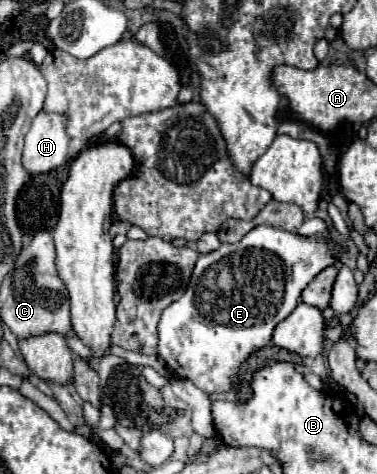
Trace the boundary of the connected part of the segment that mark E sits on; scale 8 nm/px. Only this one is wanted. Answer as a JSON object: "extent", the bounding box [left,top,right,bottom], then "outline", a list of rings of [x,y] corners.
{"extent":[159,226,345,394],"outline":[[[259,226],[243,236],[243,240],[237,244],[221,244],[219,250],[201,254],[187,292],[161,314],[159,356],[165,360],[169,374],[175,378],[189,378],[207,394],[231,390],[239,382],[237,372],[241,362],[245,362],[257,348],[271,344],[273,328],[295,310],[305,286],[323,268],[337,264],[337,254],[343,252],[345,248],[341,244],[325,236],[301,236],[281,228]]]}

